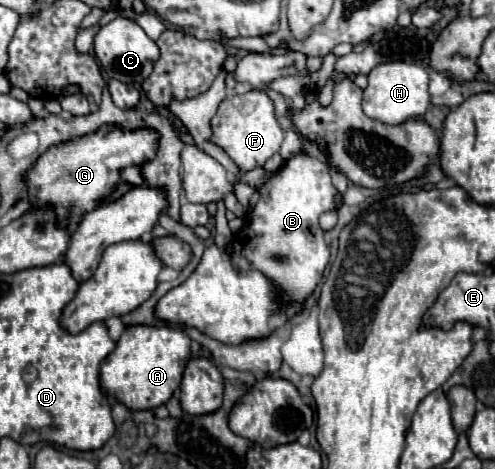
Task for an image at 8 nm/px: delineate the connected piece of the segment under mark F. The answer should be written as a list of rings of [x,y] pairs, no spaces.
[[[250,90],[246,94],[236,94],[222,100],[212,120],[212,132],[212,140],[226,150],[226,154],[238,164],[238,168],[242,168],[242,172],[264,166],[264,162],[278,152],[284,140],[284,130],[274,114],[274,102],[264,90]]]

